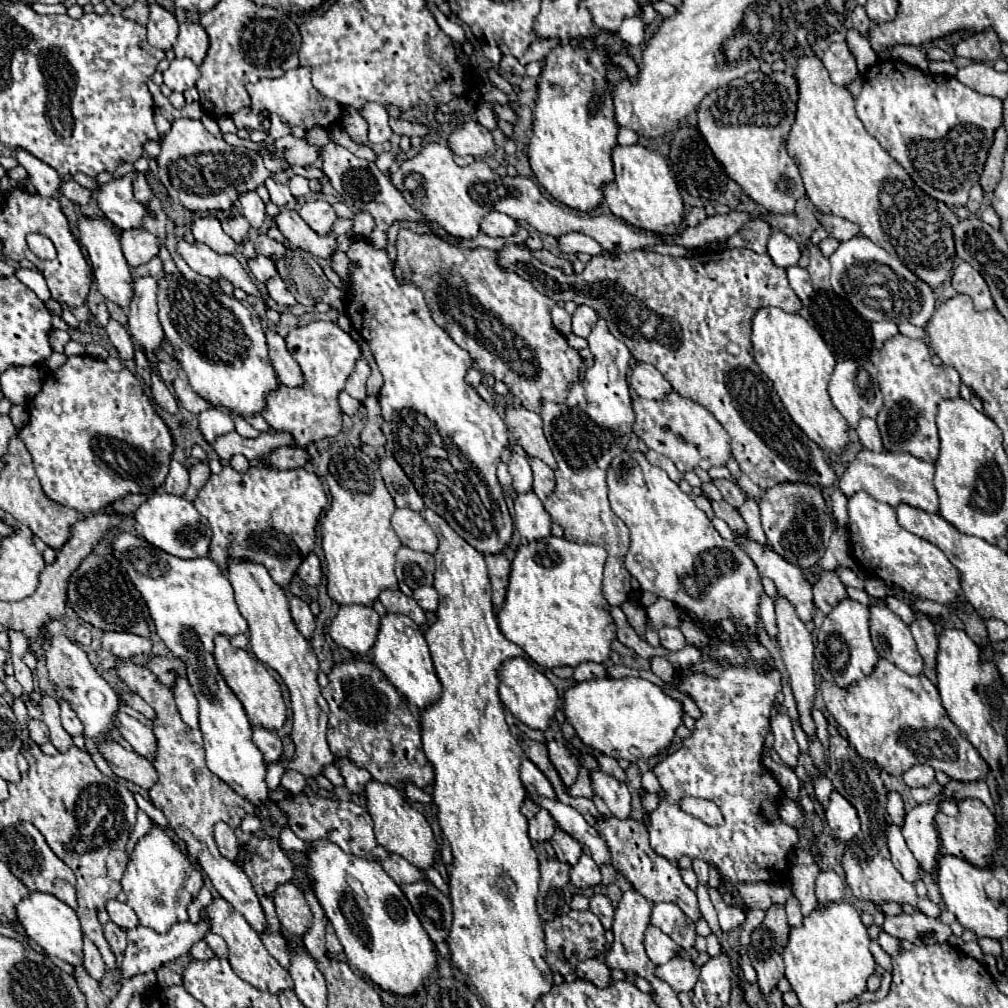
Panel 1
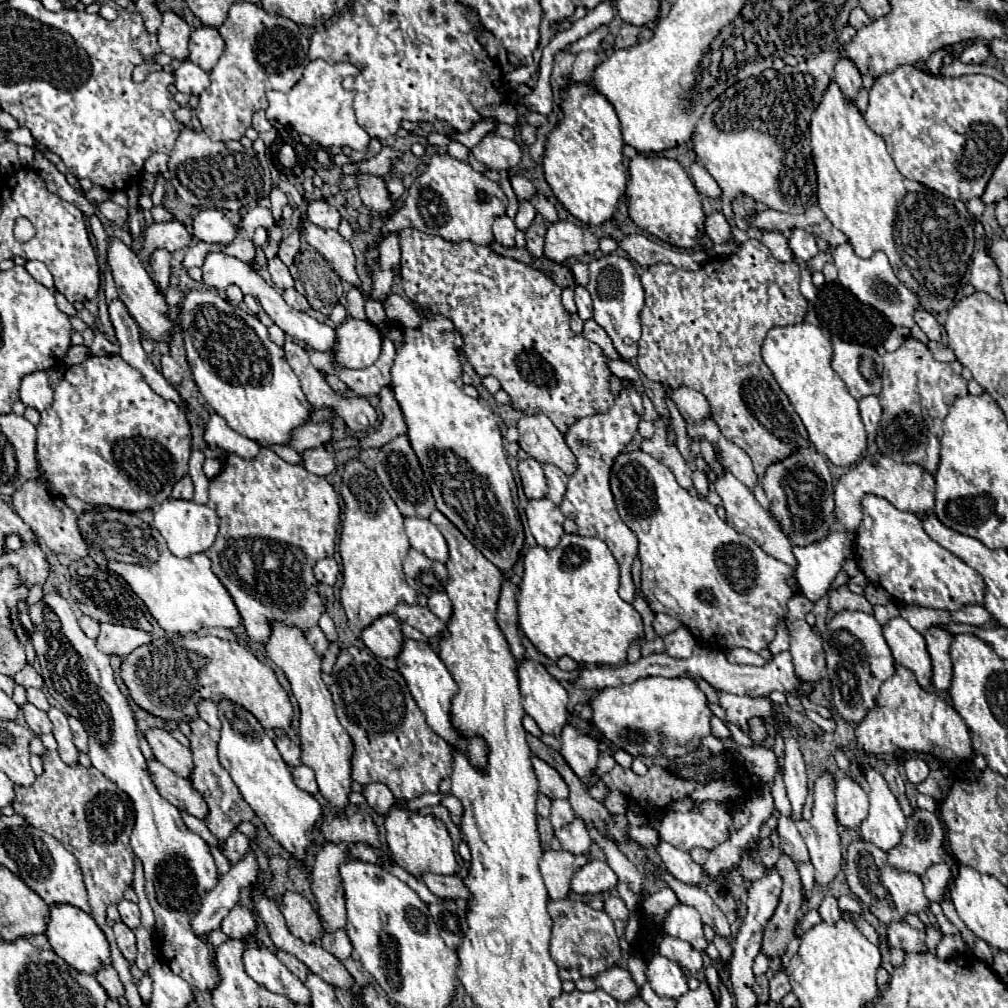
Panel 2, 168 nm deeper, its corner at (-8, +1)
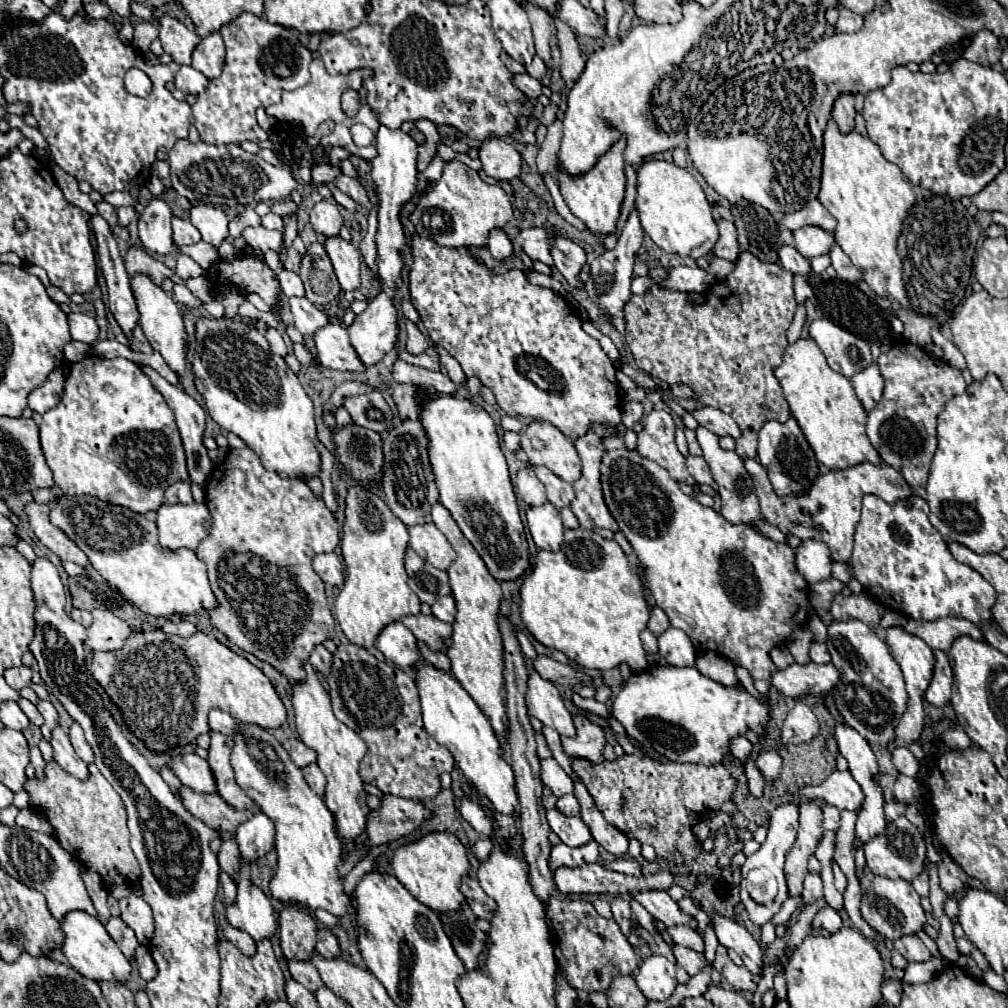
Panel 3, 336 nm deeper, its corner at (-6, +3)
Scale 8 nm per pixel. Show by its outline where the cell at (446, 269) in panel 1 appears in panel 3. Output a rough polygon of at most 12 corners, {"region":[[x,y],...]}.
{"region":[[414,234],[428,336],[508,416],[620,424],[560,294]]}

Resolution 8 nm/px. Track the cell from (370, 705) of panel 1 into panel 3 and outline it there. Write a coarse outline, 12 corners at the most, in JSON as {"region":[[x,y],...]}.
{"region":[[340,644],[334,716],[368,744],[360,778],[426,802],[454,758],[412,676]]}

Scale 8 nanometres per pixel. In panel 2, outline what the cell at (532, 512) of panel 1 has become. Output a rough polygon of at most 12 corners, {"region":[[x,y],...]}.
{"region":[[548,498],[526,506],[538,546],[552,550],[564,534],[564,514]]}

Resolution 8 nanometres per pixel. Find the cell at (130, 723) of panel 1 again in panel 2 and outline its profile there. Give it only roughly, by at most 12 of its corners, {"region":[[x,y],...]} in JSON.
{"region":[[148,730],[146,740],[166,768],[192,776],[192,752],[164,730]]}

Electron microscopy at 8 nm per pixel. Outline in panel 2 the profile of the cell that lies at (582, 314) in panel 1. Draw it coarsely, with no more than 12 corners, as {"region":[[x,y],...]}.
{"region":[[574,286],[574,300],[582,320],[592,318],[592,298],[584,286]]}

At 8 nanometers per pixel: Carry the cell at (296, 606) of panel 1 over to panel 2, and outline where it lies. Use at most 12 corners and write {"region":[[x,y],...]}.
{"region":[[318,626],[308,630],[306,640],[318,656],[324,656],[328,640]]}

